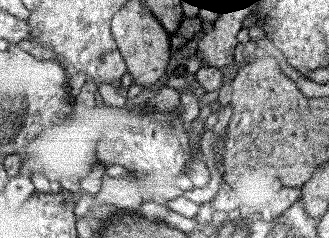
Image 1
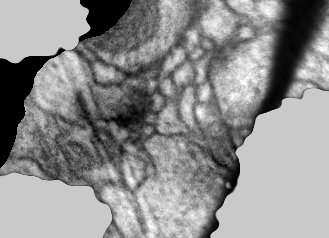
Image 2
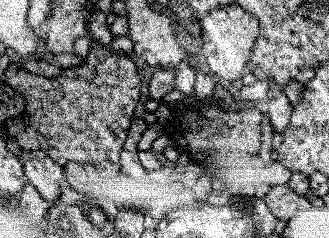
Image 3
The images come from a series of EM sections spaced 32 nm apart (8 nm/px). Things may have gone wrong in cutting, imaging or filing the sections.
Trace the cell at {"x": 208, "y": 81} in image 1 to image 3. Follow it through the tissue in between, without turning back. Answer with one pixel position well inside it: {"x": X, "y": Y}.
{"x": 161, "y": 82}

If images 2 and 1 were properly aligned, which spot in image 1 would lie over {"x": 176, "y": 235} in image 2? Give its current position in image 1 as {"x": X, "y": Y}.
{"x": 317, "y": 130}

